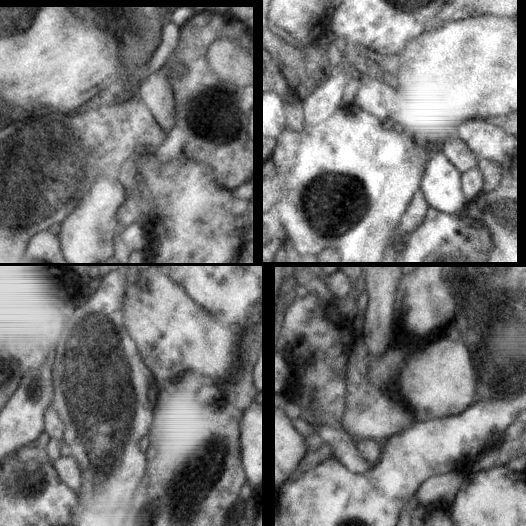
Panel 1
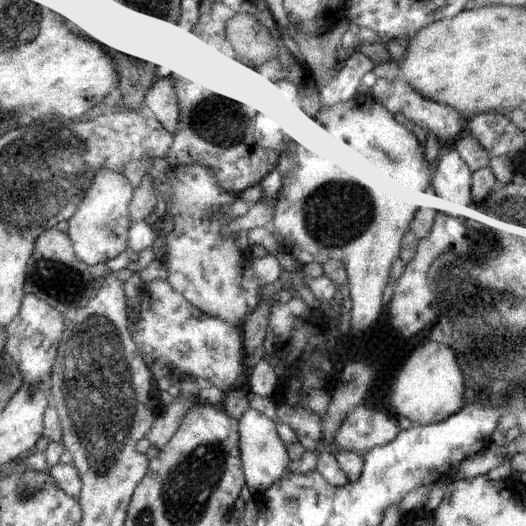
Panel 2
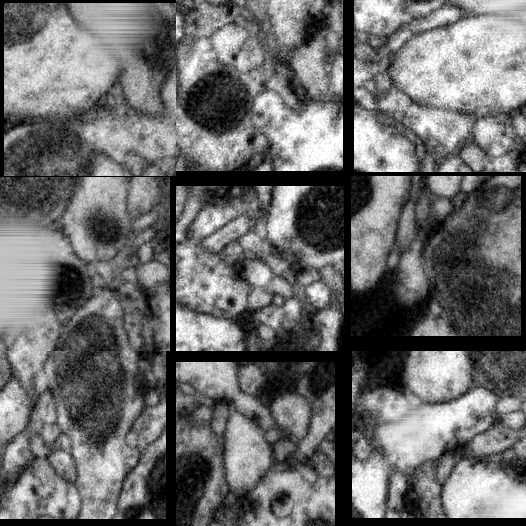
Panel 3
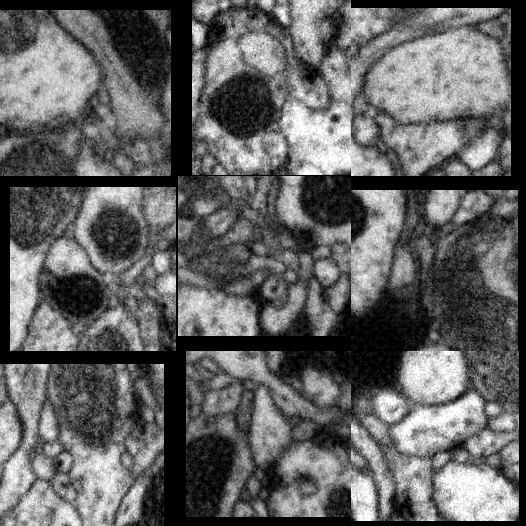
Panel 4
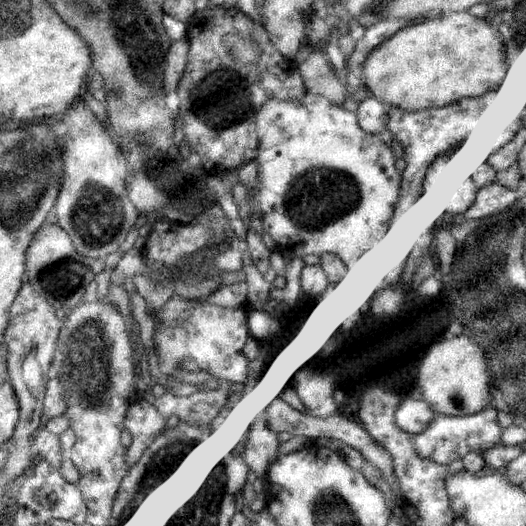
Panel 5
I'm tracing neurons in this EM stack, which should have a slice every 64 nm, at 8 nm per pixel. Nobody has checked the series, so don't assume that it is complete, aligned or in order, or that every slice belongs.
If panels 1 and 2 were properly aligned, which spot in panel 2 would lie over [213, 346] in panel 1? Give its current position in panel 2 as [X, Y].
[212, 350]

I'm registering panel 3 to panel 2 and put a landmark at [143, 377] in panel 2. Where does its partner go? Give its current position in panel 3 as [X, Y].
[134, 367]

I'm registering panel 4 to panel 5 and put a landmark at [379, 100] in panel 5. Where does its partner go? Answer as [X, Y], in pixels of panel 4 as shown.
[373, 115]

